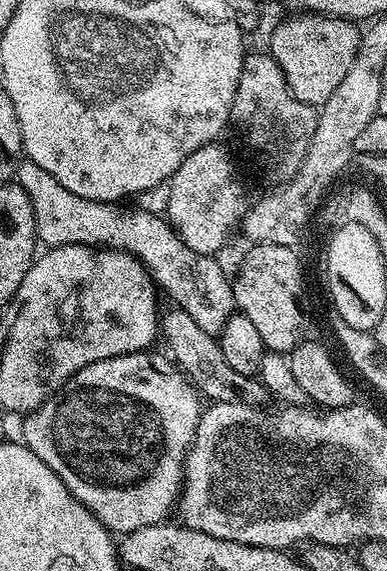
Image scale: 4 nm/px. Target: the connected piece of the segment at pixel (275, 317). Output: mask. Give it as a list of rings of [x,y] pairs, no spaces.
[[[258,243],[248,248],[245,260],[232,280],[236,310],[255,325],[263,345],[270,352],[288,353],[302,342],[303,324],[298,310],[298,270],[300,254],[283,245]]]

